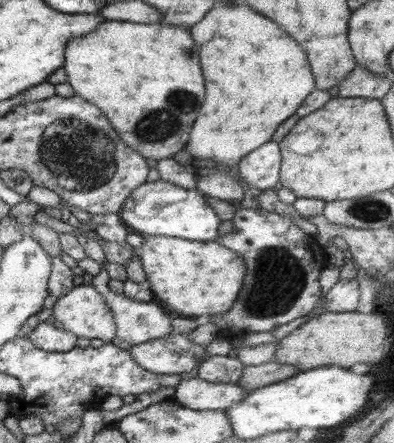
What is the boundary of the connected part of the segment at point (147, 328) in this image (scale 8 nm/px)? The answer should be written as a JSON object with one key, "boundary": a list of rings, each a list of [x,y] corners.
{"boundary":[[[105,261],[101,264],[101,269],[98,275],[95,275],[92,280],[94,287],[106,298],[108,307],[113,313],[114,321],[117,327],[117,335],[120,339],[128,341],[133,345],[140,345],[146,341],[152,341],[164,337],[165,335],[172,334],[173,327],[170,320],[170,315],[162,309],[156,302],[141,302],[131,297],[125,296],[123,293],[114,293],[110,291],[108,282],[110,277],[108,275],[108,262]]]}

